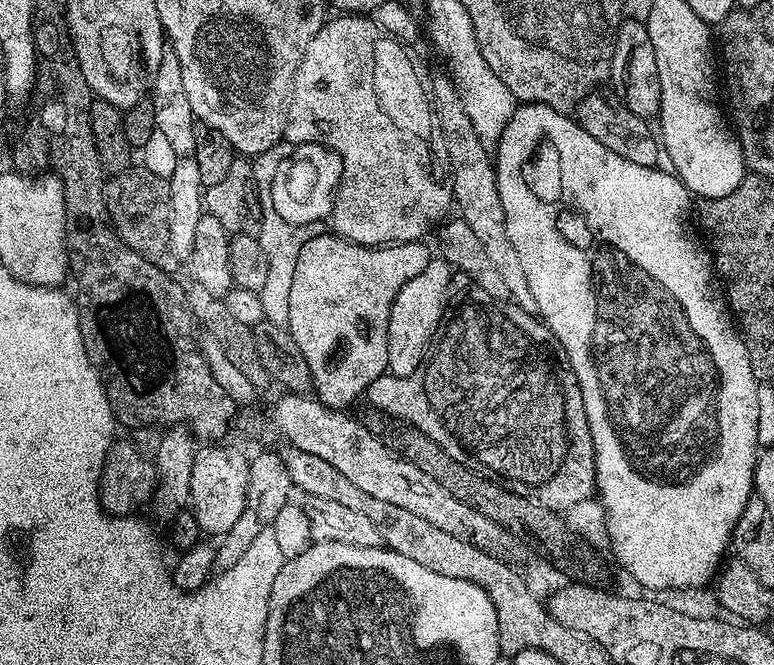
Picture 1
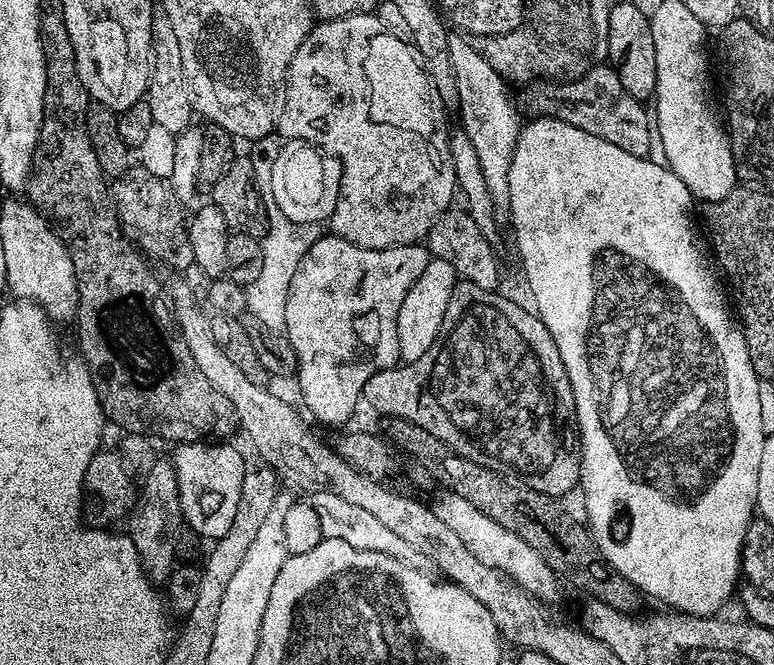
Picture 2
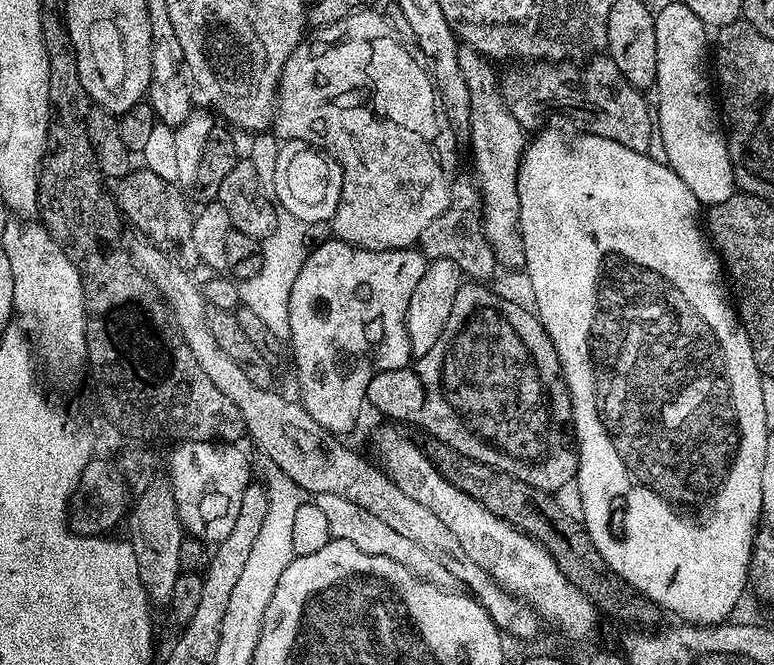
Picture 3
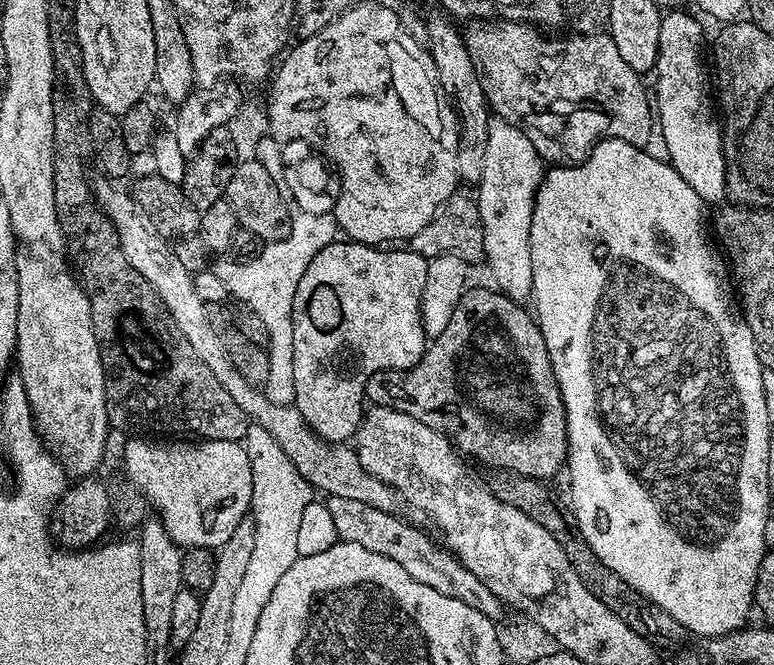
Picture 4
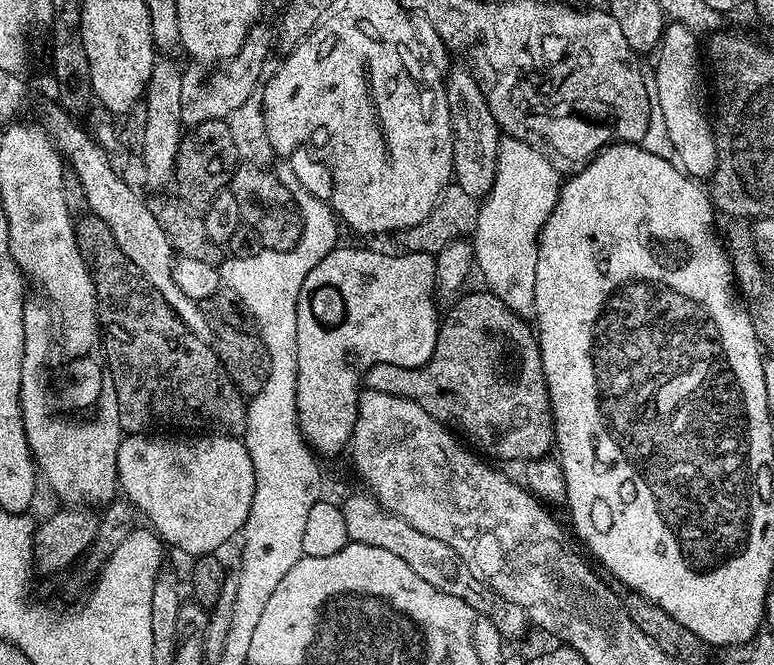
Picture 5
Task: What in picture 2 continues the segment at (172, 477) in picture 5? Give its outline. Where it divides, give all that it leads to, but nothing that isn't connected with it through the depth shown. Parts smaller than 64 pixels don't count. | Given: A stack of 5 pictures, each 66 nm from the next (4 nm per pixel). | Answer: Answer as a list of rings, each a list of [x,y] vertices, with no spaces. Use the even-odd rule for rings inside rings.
[[[189,441],[181,443],[172,461],[179,484],[181,515],[185,523],[203,539],[220,539],[234,522],[242,478],[248,464],[240,451],[228,442]]]

